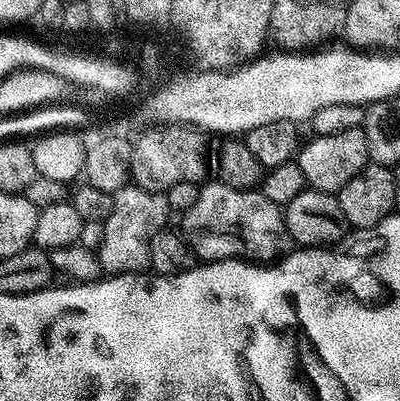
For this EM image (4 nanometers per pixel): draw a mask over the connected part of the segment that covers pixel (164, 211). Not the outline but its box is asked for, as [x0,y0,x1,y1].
[99,183,171,275]

